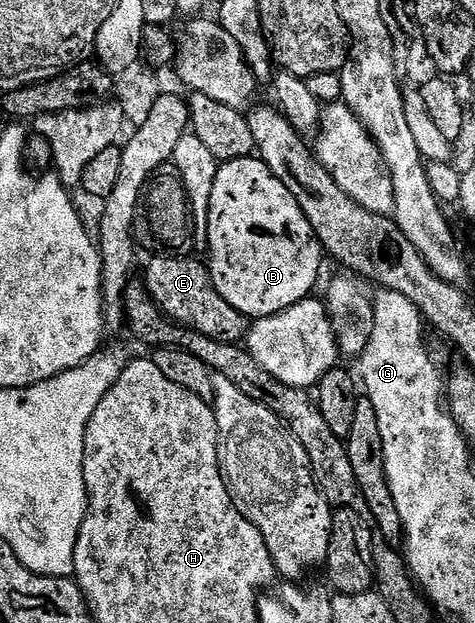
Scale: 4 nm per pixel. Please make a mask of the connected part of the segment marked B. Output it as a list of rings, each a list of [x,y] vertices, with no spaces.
[[[258,157],[228,159],[220,162],[218,169],[219,172],[216,175],[216,180],[213,181],[212,196],[209,197],[205,228],[207,247],[211,250],[211,256],[205,259],[205,264],[210,271],[210,283],[217,293],[220,294],[221,298],[224,298],[234,309],[239,310],[248,320],[264,319],[270,315],[287,311],[290,307],[297,305],[302,299],[308,298],[314,292],[311,290],[319,283],[319,270],[323,267],[323,259],[325,260],[324,249],[319,243],[319,239],[316,237],[310,221],[305,217],[303,207],[297,201],[297,197],[293,197],[293,193],[289,193],[289,189],[285,189],[285,185],[281,185],[281,181],[277,181],[277,177],[273,177],[273,173],[262,159]]]

